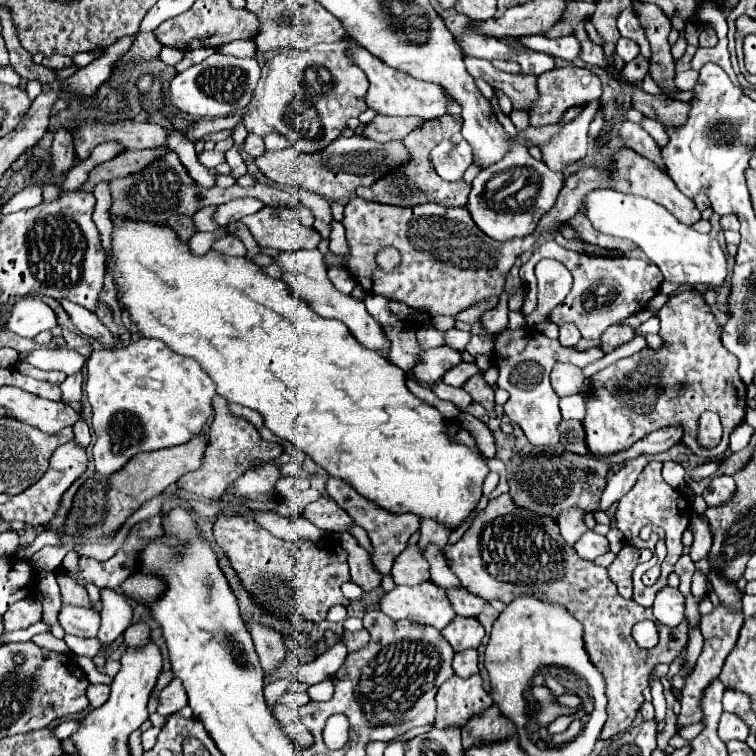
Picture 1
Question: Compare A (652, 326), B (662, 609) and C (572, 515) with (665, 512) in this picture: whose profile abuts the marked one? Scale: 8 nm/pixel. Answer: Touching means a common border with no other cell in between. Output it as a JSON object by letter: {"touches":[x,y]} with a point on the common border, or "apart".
{"A":"apart","B":{"touches":[656,593]},"C":"apart"}

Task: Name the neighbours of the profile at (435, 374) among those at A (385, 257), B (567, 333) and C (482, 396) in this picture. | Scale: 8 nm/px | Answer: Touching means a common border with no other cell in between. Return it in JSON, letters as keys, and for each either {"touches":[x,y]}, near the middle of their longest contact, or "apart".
{"A":"apart","B":"apart","C":"apart"}

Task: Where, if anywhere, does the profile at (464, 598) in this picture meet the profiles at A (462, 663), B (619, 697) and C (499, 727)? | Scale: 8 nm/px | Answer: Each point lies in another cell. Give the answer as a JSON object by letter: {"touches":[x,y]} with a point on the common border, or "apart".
{"A":"apart","B":{"touches":[473,592]},"C":"apart"}

